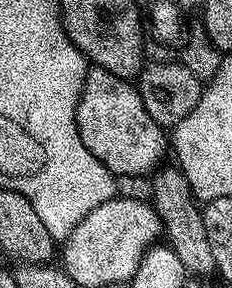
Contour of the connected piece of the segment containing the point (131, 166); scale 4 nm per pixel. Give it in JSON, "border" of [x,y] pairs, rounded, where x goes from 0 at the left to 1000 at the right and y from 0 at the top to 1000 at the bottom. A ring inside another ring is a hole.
{"border":[[[375,236],[328,413],[362,510],[496,618],[659,604],[703,569],[698,542],[724,531],[720,451],[638,399],[608,323],[547,271],[483,260],[461,240]]]}

